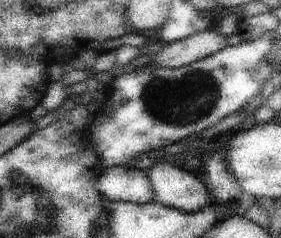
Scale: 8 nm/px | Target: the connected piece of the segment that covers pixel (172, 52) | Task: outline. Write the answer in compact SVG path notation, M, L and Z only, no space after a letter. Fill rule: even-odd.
M213 23L204 31L170 42L154 55L152 64L158 64L163 68L187 66L224 49L228 45L226 38L218 24Z

